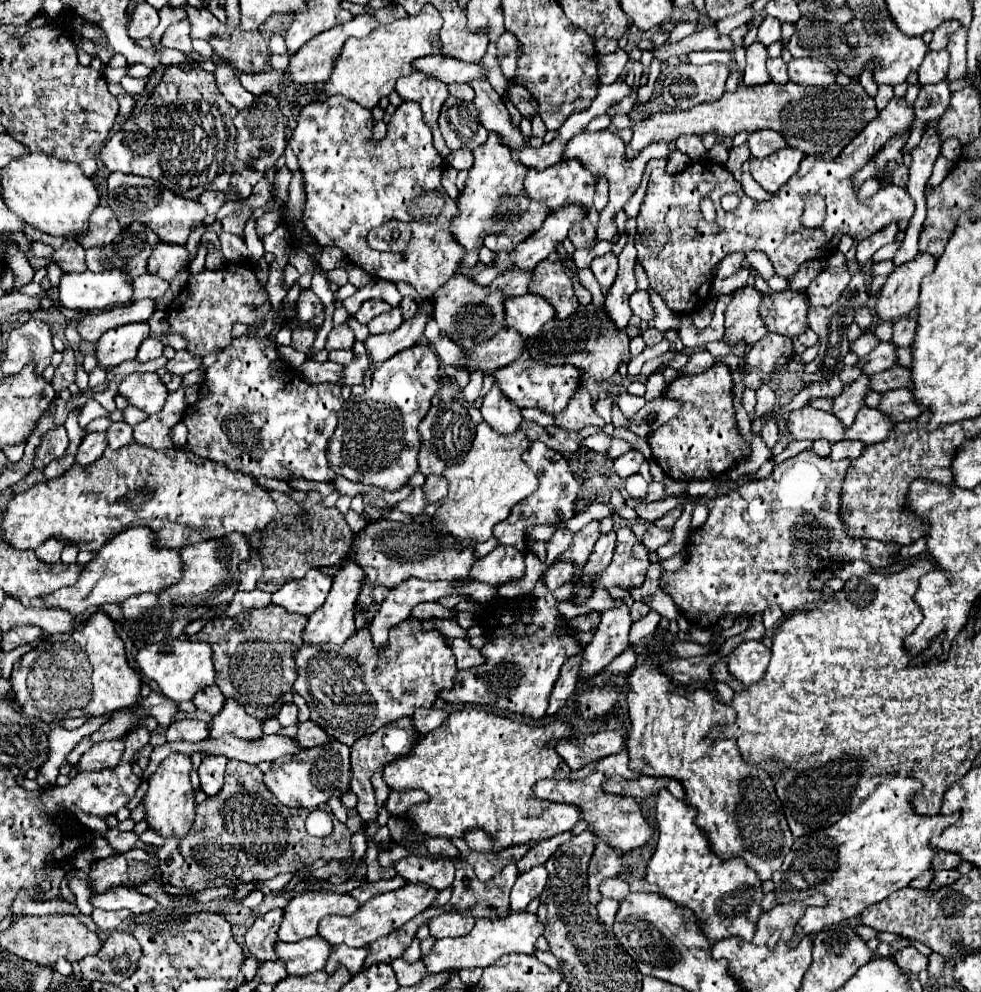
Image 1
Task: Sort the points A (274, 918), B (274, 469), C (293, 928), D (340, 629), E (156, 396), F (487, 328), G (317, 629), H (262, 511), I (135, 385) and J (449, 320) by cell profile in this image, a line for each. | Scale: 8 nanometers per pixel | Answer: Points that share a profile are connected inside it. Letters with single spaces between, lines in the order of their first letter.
A
B
C
D G
E I
F J
H

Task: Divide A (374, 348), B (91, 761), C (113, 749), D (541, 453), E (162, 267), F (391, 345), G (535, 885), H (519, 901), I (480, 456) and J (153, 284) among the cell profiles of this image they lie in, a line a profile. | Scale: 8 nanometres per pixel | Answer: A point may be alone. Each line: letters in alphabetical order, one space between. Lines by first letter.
A F
B C
D
E
G H
I
J

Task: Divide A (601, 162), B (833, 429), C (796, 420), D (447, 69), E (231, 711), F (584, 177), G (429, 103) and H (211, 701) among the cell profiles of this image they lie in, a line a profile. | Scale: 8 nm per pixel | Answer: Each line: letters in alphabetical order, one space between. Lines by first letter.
A
B C
D
E
F
G
H

